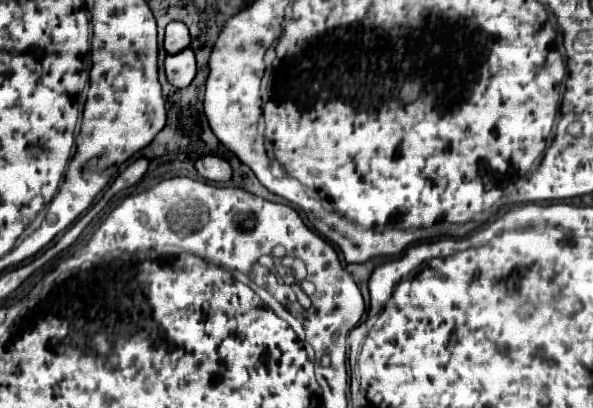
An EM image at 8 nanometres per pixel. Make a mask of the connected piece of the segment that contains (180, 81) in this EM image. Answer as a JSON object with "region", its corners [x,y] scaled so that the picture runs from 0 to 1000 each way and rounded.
{"region":[[[314,118],[300,132],[280,137],[277,147],[280,167],[280,191],[293,216],[314,216],[331,186],[331,147],[324,118]]]}

